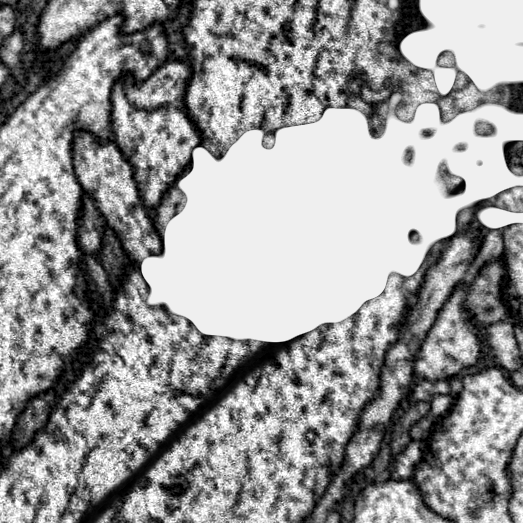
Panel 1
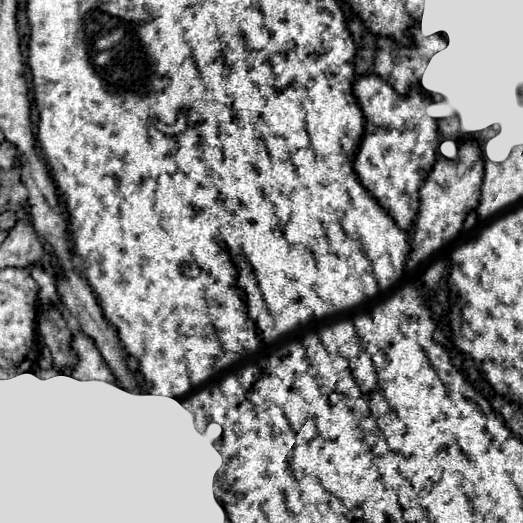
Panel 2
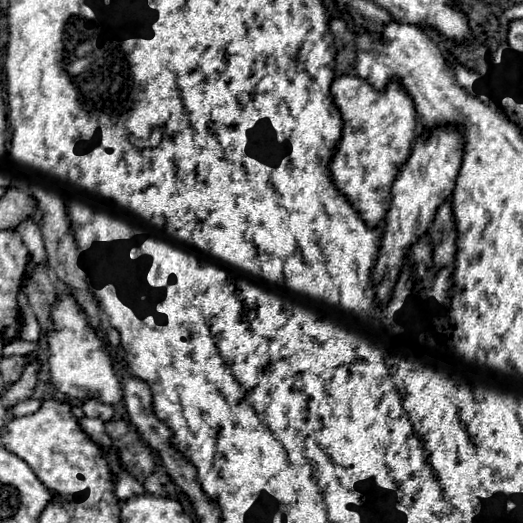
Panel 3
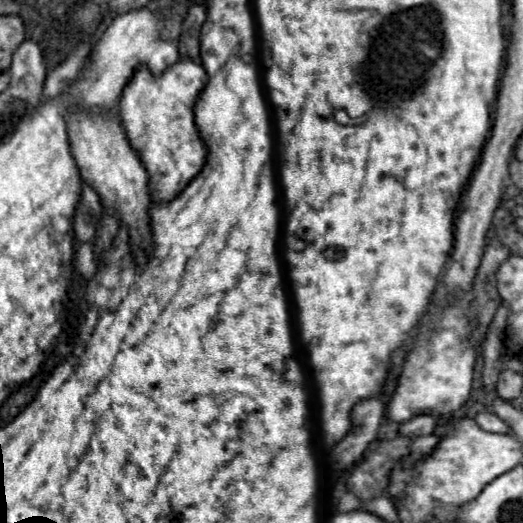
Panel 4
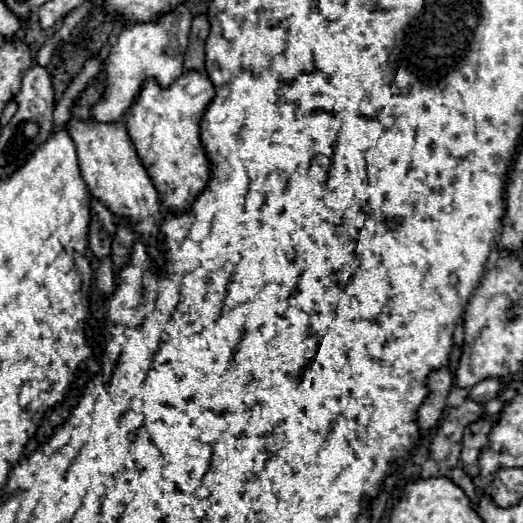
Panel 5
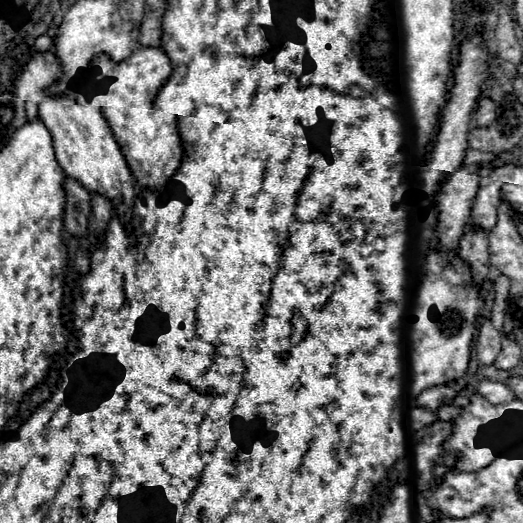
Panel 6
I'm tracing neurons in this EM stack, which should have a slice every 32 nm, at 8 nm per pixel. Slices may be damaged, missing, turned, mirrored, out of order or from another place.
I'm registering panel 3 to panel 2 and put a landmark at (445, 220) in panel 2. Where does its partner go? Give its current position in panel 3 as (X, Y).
(416, 216)

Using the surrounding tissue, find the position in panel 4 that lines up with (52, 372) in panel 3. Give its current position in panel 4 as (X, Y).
(467, 389)

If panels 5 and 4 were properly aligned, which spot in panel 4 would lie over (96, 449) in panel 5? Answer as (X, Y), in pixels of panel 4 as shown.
(61, 429)

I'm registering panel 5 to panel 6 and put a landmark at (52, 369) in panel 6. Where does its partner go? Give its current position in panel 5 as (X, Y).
(73, 386)

